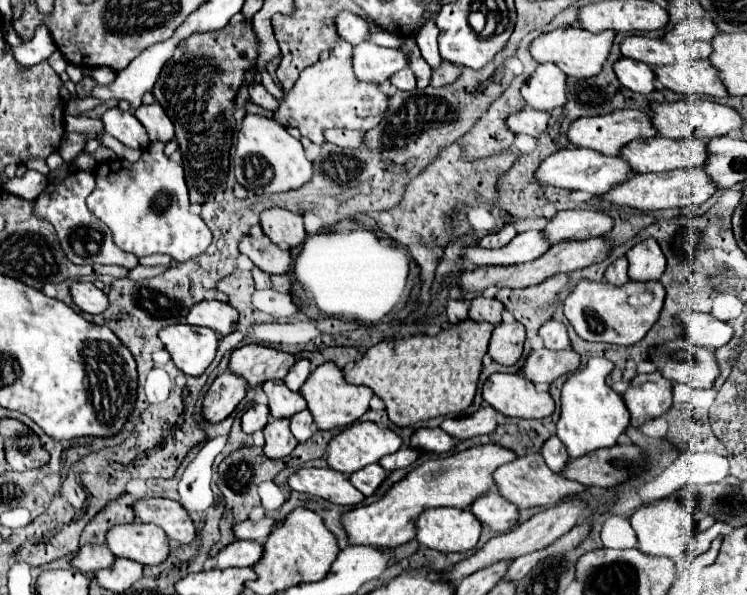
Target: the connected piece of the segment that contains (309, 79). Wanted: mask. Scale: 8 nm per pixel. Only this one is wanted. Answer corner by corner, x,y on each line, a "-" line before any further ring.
340,40
336,44
330,58
308,66
300,74
294,88
284,94
286,98
280,102
280,110
274,112
274,118
286,128
296,126
302,136
310,138
318,146
326,142
324,130
328,128
350,128
362,132
376,128
388,110
390,98
380,90
378,84
360,82
356,78
352,68
352,46
346,40

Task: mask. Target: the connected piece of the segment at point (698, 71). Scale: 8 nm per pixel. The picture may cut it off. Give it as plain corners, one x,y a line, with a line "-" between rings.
690,60
690,62
674,62
672,66
654,68
656,78
672,92
684,96
712,96
726,98
728,90
718,78
718,70
710,64
710,60

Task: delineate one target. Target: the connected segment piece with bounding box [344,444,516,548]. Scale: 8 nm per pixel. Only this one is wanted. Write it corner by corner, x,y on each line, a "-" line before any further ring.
486,444
446,458
428,460
422,466
414,468
404,480
394,484
382,500
346,512
344,528
348,530
348,538
352,538
352,544
396,548
416,536
416,520
428,508
450,506
466,510
480,496
484,496
490,490
496,490
496,482
492,478
494,470
502,464
512,462
514,458
516,452
512,454
512,450
508,448

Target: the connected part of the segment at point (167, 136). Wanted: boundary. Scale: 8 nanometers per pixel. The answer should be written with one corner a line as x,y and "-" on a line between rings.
154,102
150,106
142,104
140,110
136,110
136,118
146,128
152,142
164,142
166,144
174,138
174,126
158,102

